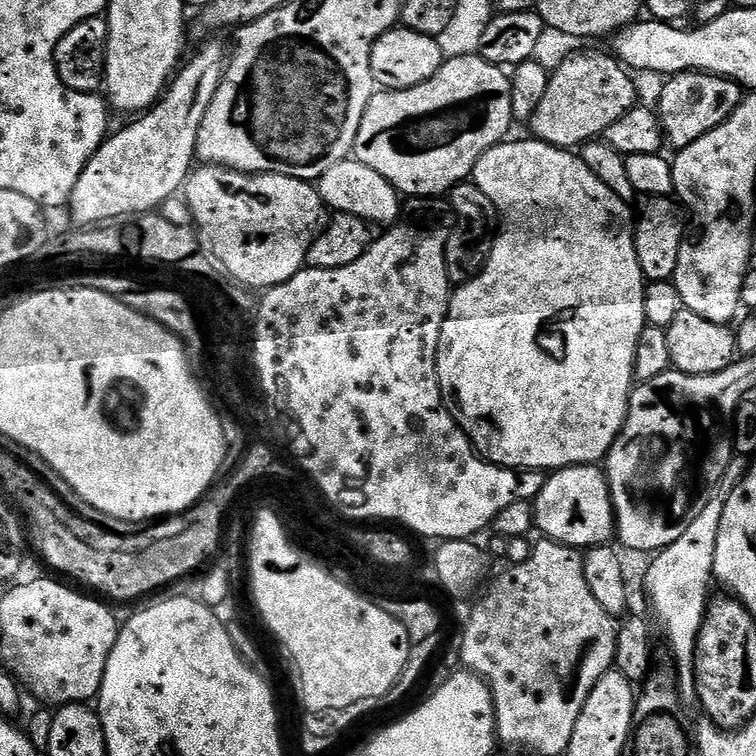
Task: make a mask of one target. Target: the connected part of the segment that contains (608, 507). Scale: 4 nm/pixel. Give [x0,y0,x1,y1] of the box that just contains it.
[534,464,616,550]

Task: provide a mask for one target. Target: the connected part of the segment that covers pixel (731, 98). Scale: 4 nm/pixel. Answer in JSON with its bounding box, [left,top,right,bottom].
[654,72,742,150]

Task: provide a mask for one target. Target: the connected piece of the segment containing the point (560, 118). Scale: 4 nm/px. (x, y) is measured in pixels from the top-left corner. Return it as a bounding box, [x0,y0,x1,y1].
[530,52,637,150]

